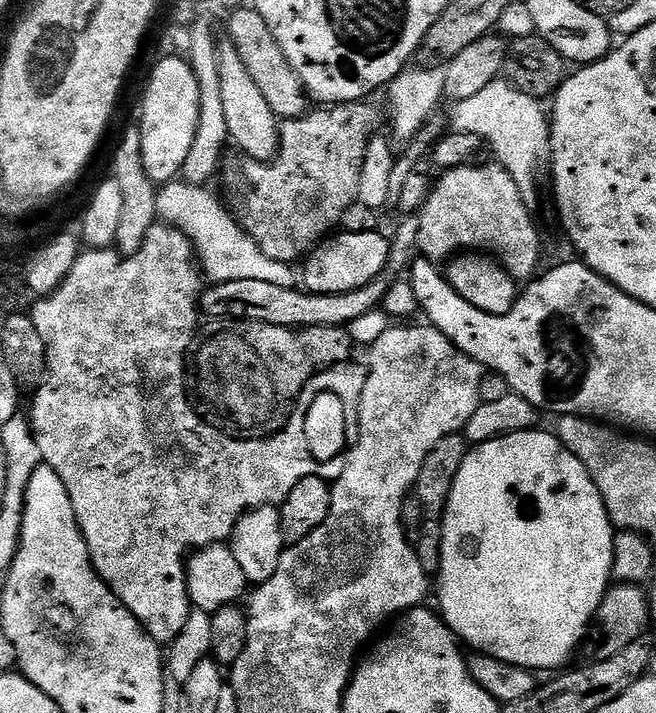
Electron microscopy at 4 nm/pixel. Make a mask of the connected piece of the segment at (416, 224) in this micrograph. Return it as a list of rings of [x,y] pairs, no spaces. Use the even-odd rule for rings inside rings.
[[[408,214],[403,219],[404,221],[397,226],[396,233],[391,233],[387,266],[378,279],[370,281],[365,287],[350,292],[339,292],[336,295],[318,295],[300,288],[282,288],[258,279],[243,279],[205,287],[200,296],[201,313],[212,320],[267,322],[293,330],[311,328],[314,325],[347,327],[364,314],[379,309],[392,284],[399,281],[411,267],[418,252],[416,239],[420,229],[420,218],[419,215]]]

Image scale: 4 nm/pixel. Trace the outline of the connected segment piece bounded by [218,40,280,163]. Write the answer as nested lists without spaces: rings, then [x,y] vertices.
[[[230,40],[219,43],[218,58],[222,101],[229,139],[233,145],[236,144],[244,152],[243,155],[247,159],[264,163],[273,160],[280,149],[280,124],[274,110],[270,110],[266,98],[263,97],[263,93],[259,92],[254,78],[247,71],[237,48]]]

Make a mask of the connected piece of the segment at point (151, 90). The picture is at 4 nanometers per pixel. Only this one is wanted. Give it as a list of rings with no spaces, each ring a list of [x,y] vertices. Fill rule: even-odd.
[[[171,54],[152,68],[148,89],[144,92],[144,109],[140,112],[142,160],[148,177],[157,186],[171,184],[181,175],[183,163],[194,143],[199,120],[199,88],[194,70],[183,55]]]

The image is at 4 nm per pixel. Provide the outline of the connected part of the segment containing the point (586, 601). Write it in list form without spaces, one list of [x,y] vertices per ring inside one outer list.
[[[540,431],[515,432],[509,436],[500,436],[497,440],[491,440],[485,444],[469,447],[466,458],[462,462],[462,470],[458,470],[458,478],[454,478],[454,486],[450,490],[450,498],[446,502],[446,510],[444,511],[444,519],[442,521],[444,533],[442,534],[442,542],[440,543],[440,570],[438,573],[438,579],[440,579],[440,608],[438,607],[438,612],[444,623],[451,628],[452,633],[463,641],[467,647],[469,644],[472,650],[475,650],[477,653],[485,656],[493,656],[502,662],[510,662],[514,666],[535,670],[537,673],[548,672],[551,668],[561,667],[560,669],[563,669],[565,667],[563,664],[575,654],[576,647],[583,642],[588,628],[590,632],[590,625],[593,623],[598,606],[602,602],[605,592],[610,587],[610,581],[612,580],[612,559],[614,558],[614,529],[612,527],[612,520],[608,516],[602,494],[598,494],[598,486],[594,486],[594,478],[590,478],[586,466],[582,466],[582,462],[578,462],[578,458],[574,458],[574,454],[570,454],[570,450],[566,450],[566,446],[562,443],[559,436],[553,434],[551,431],[548,431],[549,433]]]

